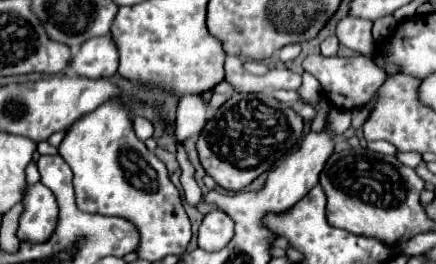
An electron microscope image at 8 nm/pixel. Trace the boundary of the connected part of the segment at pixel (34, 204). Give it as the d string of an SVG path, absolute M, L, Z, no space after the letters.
M40 181L26 185L22 197L24 211L18 221L18 239L28 243L44 243L58 225L58 201L54 193Z

